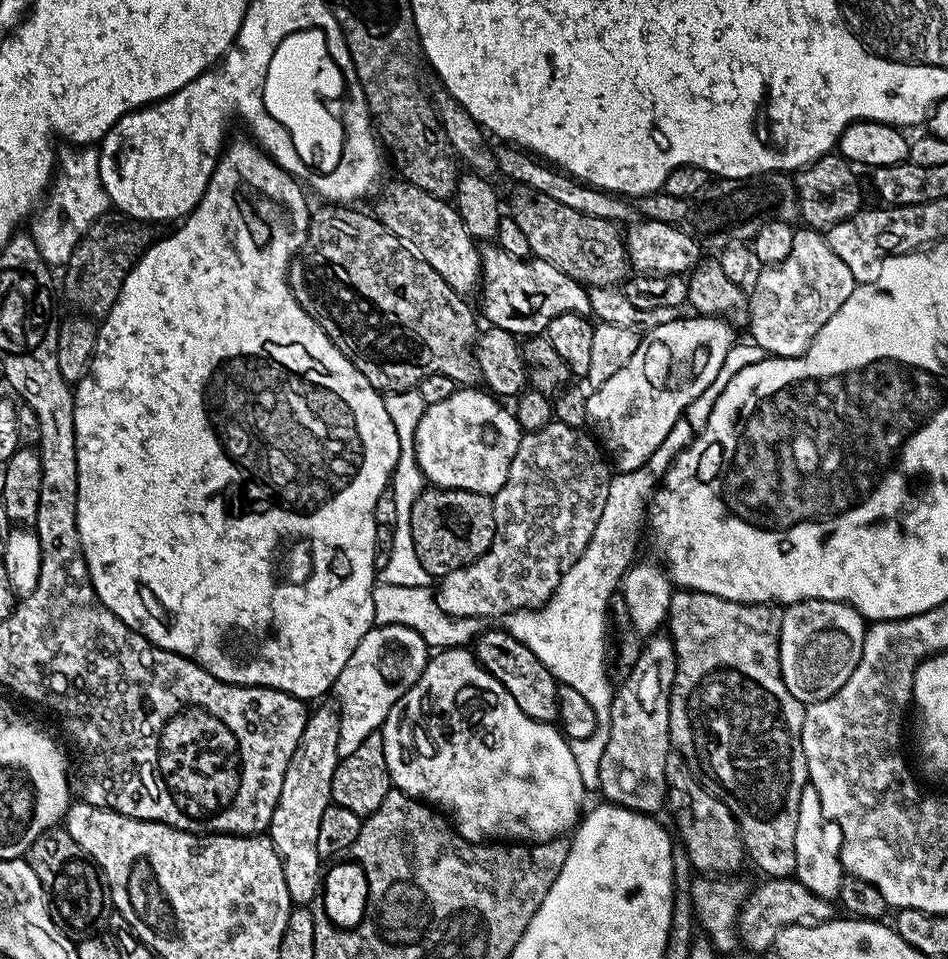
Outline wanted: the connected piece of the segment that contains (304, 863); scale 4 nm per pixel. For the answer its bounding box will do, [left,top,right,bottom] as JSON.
[267,707,342,906]

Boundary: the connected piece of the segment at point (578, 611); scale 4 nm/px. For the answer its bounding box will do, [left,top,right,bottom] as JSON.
[506,343,767,726]

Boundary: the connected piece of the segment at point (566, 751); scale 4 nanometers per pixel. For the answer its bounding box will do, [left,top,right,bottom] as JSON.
[382,647,586,842]

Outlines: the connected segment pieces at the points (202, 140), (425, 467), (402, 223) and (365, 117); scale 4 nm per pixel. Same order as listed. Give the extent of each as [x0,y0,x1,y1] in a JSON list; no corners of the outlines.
[[99,70,252,222],[416,386,522,494],[374,187,482,296],[315,48,386,206]]

